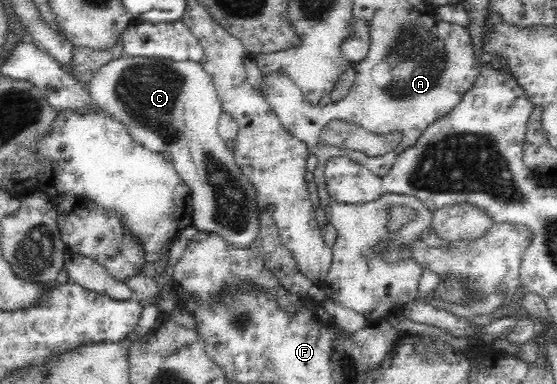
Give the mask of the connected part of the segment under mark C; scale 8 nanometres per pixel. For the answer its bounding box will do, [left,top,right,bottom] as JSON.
[86,55,260,249]

